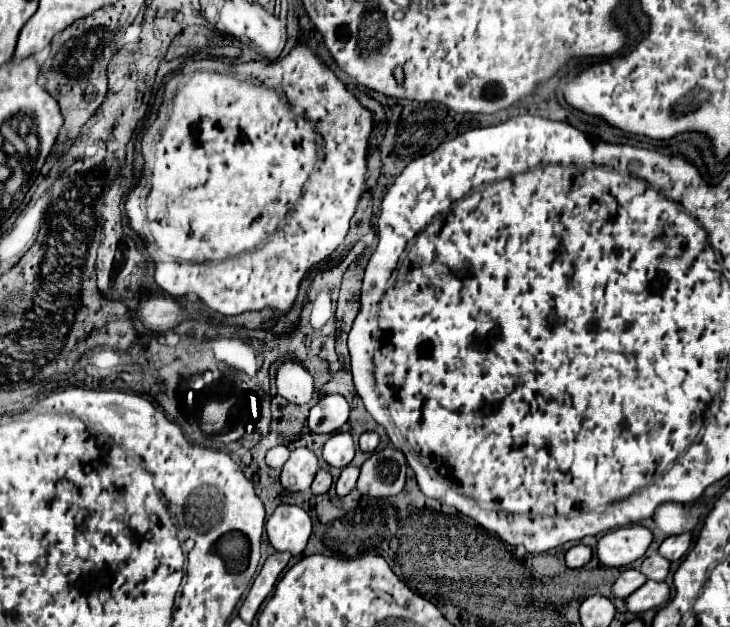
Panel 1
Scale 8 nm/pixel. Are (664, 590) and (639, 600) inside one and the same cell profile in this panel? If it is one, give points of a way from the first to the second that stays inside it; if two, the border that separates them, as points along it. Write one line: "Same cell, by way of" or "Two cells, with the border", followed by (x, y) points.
Same cell, by way of (641, 595)

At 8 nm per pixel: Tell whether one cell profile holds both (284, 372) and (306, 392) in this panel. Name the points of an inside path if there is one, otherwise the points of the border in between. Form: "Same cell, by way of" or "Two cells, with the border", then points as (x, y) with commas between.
Same cell, by way of (296, 380)

